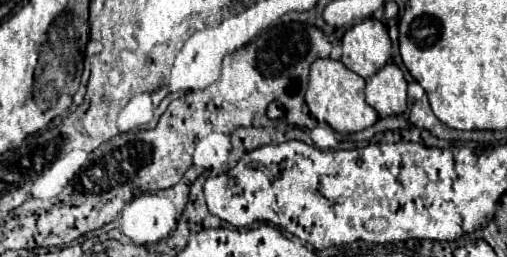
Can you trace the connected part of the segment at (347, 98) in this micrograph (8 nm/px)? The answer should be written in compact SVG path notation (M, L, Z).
M316 59L310 67L310 81L308 81L308 91L306 91L306 107L310 115L326 123L338 133L358 133L378 121L378 115L374 109L364 101L364 87L366 79L356 75L354 71L346 69L340 61L336 59Z

